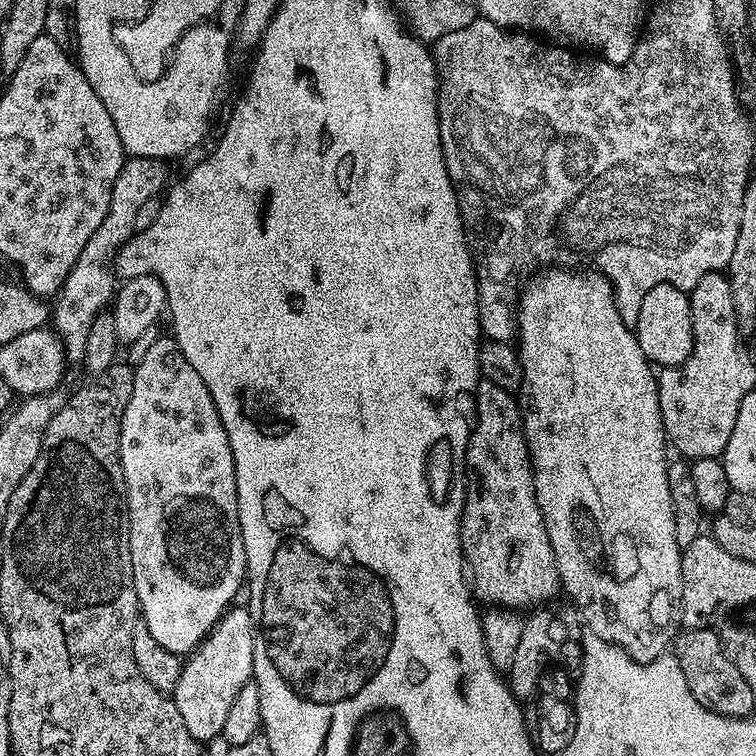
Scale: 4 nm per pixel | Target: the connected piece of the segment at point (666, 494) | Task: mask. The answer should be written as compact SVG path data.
M544 270L533 275L525 283L516 305L516 336L520 359L520 387L518 403L520 418L524 423L524 441L528 447L528 457L532 463L532 477L536 501L542 510L542 518L546 526L546 534L550 538L550 546L554 550L554 562L560 575L563 595L580 613L583 627L587 631L598 634L608 643L627 652L631 660L645 664L654 658L665 655L664 648L673 643L672 619L678 616L678 593L682 566L680 565L681 548L678 538L674 538L674 506L670 498L670 482L666 478L669 457L664 456L666 437L664 423L658 402L656 389L657 377L653 365L642 354L636 341L635 331L618 314L616 293L612 290L612 281L595 270Z

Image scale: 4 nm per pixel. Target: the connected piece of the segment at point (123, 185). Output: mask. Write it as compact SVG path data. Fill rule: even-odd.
M141 156L125 159L114 182L114 190L110 194L110 210L106 210L102 226L98 226L98 230L94 230L90 237L90 242L86 242L78 262L70 270L55 297L56 308L54 304L50 312L50 324L63 342L64 354L69 361L83 361L91 323L111 305L115 297L118 287L118 277L114 271L116 251L132 239L136 232L134 217L138 214L138 209L146 202L157 199L169 187L170 179L168 180L168 172L164 168L167 167L163 160L150 160Z

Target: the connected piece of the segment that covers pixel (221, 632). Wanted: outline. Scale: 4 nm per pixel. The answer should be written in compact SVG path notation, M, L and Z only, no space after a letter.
M229 607L216 627L200 641L199 648L183 661L176 683L174 699L178 714L182 714L186 730L190 730L190 734L194 734L194 738L201 742L212 740L223 733L226 713L235 695L252 680L252 615L248 613L247 607L236 607Z

